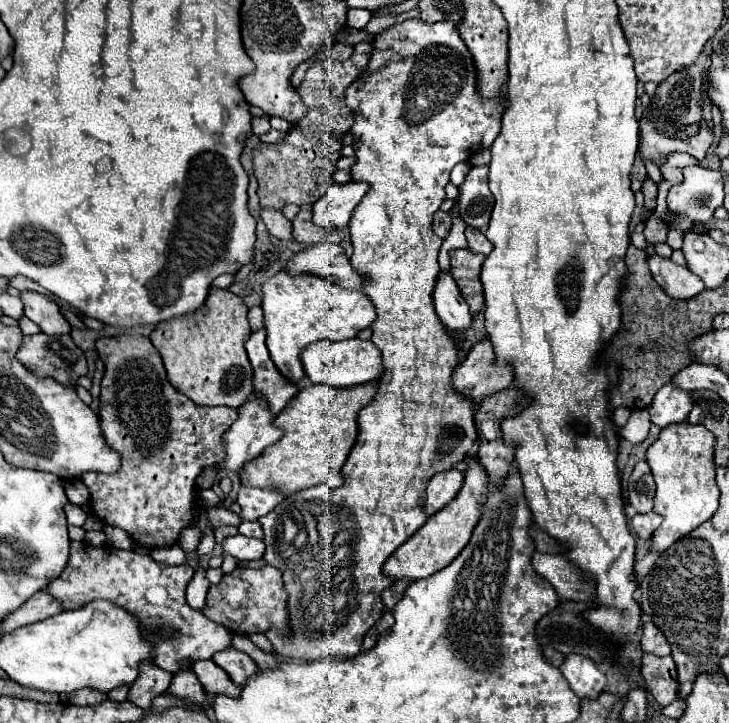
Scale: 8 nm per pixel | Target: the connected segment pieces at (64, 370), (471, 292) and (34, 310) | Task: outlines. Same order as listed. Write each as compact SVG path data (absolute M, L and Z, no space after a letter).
M25 336L17 350L17 360L39 378L53 378L69 388L77 388L77 380L87 374L85 354L75 346L71 336Z
M451 250L451 276L455 278L463 298L467 300L473 314L485 308L485 296L481 286L481 264L485 260L483 254L475 254L471 250Z
M21 292L25 316L31 318L45 334L69 334L71 326L59 312L57 304L35 292Z

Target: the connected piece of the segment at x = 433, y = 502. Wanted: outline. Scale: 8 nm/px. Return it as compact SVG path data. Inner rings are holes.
M455 468L433 476L433 480L427 486L427 500L425 500L425 508L427 508L429 516L443 510L459 494L459 490L463 486L463 478L465 478L463 472L459 472Z

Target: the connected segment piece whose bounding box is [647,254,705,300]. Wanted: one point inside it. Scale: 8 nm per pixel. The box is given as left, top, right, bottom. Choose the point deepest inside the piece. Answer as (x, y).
(677, 281)

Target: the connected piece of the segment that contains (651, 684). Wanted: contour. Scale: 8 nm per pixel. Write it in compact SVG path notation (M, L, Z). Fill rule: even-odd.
M643 654L641 676L645 680L645 690L661 706L677 700L677 668L671 656L659 658L653 654Z

